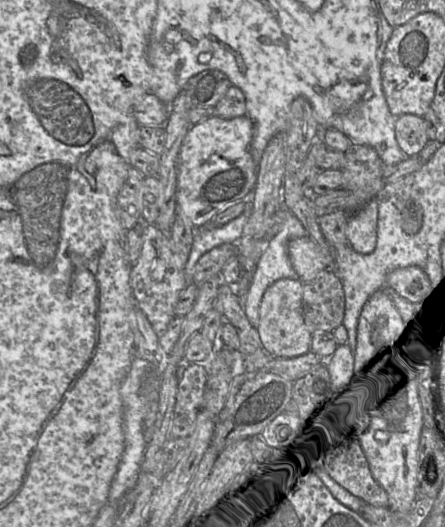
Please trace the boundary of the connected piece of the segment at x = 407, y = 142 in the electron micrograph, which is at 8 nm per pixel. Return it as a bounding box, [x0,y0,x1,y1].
[395,114,429,157]

